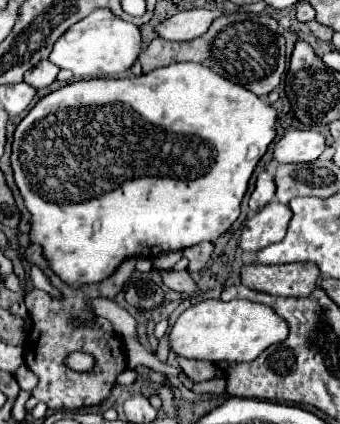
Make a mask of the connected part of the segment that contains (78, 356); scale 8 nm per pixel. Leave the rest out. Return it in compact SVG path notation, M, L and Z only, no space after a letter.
M73 352L73 354L69 354L67 364L69 364L73 370L83 372L83 370L89 370L89 368L93 366L93 358L91 358L89 354L83 354L83 352Z

